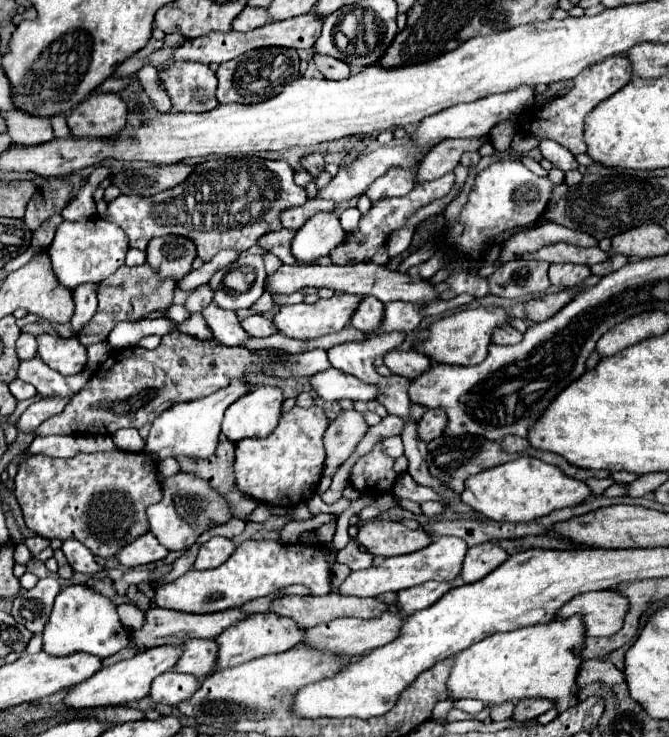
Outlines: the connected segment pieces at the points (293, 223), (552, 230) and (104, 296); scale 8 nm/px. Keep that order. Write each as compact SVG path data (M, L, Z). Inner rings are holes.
M309 199L305 205L299 205L299 207L293 207L293 209L285 209L281 213L281 225L285 229L301 229L309 217L313 217L315 213L321 213L321 211L335 211L337 205L333 201L319 201L319 199Z
M543 223L539 227L531 227L531 229L523 229L515 235L511 235L505 243L503 243L503 251L499 261L514 260L515 257L529 253L529 251L537 251L543 245L549 243L559 243L559 241L567 241L571 245L579 245L579 247L597 247L597 239L583 233L583 231L573 231L555 223Z
M149 263L139 265L139 267L119 267L111 277L107 277L107 281L103 281L99 285L97 323L95 321L87 323L81 329L81 335L87 335L87 337L79 337L79 341L85 347L89 347L93 343L105 341L109 337L109 333L113 331L113 327L121 321L135 321L153 311L167 309L173 303L173 291L175 291L175 279L161 279L149 267ZM93 331L97 331L97 335L93 335Z

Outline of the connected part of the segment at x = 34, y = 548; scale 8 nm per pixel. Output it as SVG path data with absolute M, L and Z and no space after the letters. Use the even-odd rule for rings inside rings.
M31 535L31 537L25 539L24 544L27 546L29 551L35 555L43 551L45 547L49 547L49 539L39 537L39 535Z

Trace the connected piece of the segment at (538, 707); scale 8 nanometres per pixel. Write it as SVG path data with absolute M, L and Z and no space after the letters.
M523 699L515 705L515 711L513 711L513 721L527 721L527 719L535 719L539 717L541 713L549 711L553 707L553 701L547 701L547 699Z

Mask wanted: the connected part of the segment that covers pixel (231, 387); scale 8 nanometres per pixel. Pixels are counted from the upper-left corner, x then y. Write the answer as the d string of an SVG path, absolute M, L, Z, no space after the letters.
M231 379L227 387L217 389L215 393L211 393L207 397L185 401L185 403L173 405L171 409L165 409L165 413L159 419L155 419L151 425L145 451L149 451L157 461L161 461L165 457L179 457L179 455L187 455L193 459L211 457L217 449L225 409L231 403L235 403L239 397L243 397L249 389L251 389L251 385L247 379Z

